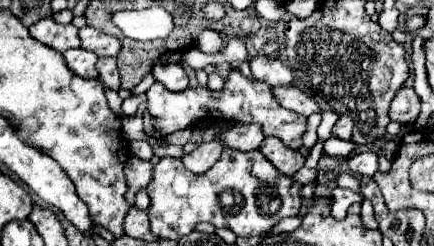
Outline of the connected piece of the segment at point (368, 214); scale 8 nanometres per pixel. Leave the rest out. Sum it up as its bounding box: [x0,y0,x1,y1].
[361,197,378,230]

